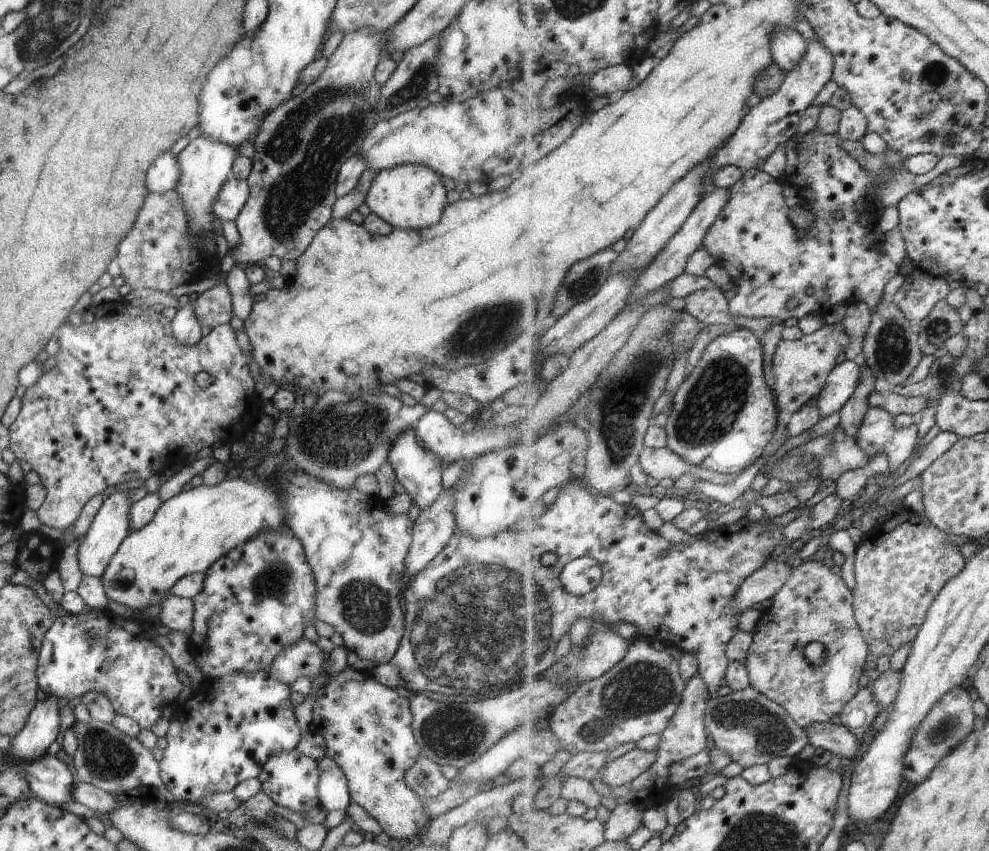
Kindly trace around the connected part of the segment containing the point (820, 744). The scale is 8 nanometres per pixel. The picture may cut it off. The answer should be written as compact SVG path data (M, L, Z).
M819 723L805 729L808 739L814 748L823 748L837 754L841 760L853 759L861 748L861 739L845 726L829 723Z

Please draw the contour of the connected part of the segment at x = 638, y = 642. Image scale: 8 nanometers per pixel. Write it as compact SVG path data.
M636 639L627 656L601 678L585 681L550 716L550 729L559 737L563 749L572 755L580 752L611 751L627 742L637 742L647 734L663 734L670 726L686 690L686 680L680 671L680 661L666 650L655 650L649 640Z

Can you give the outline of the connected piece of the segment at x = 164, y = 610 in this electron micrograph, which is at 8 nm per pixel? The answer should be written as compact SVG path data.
M167 594L158 607L160 624L167 626L169 630L183 633L188 640L192 625L193 601L185 597Z

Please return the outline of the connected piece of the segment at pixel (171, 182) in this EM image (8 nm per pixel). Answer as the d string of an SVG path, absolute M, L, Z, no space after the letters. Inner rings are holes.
M167 152L161 154L145 176L147 192L162 193L170 191L176 185L179 176L179 167L176 157L169 156Z

